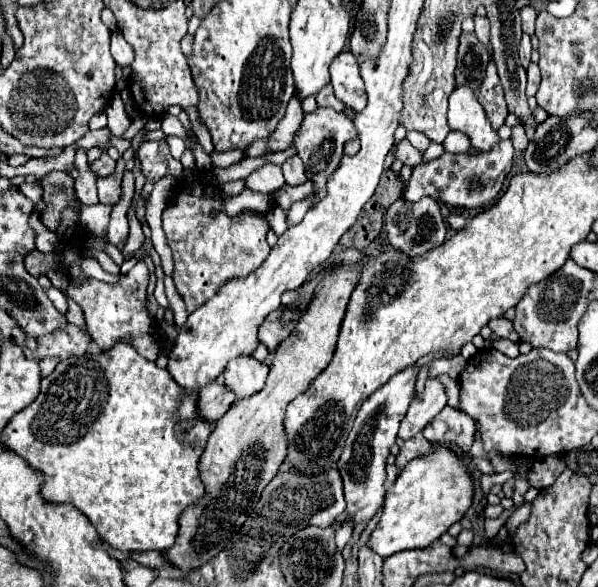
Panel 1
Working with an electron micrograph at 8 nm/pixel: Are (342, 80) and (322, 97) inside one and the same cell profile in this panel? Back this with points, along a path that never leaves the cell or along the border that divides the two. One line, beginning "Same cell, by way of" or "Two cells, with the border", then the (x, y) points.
Two cells, with the border (330, 82), (333, 84), (335, 95), (346, 106)

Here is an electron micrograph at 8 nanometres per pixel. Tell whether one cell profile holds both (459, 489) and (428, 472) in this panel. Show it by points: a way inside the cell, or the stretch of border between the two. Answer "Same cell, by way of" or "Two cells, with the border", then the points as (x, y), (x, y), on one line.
Same cell, by way of (453, 492)

